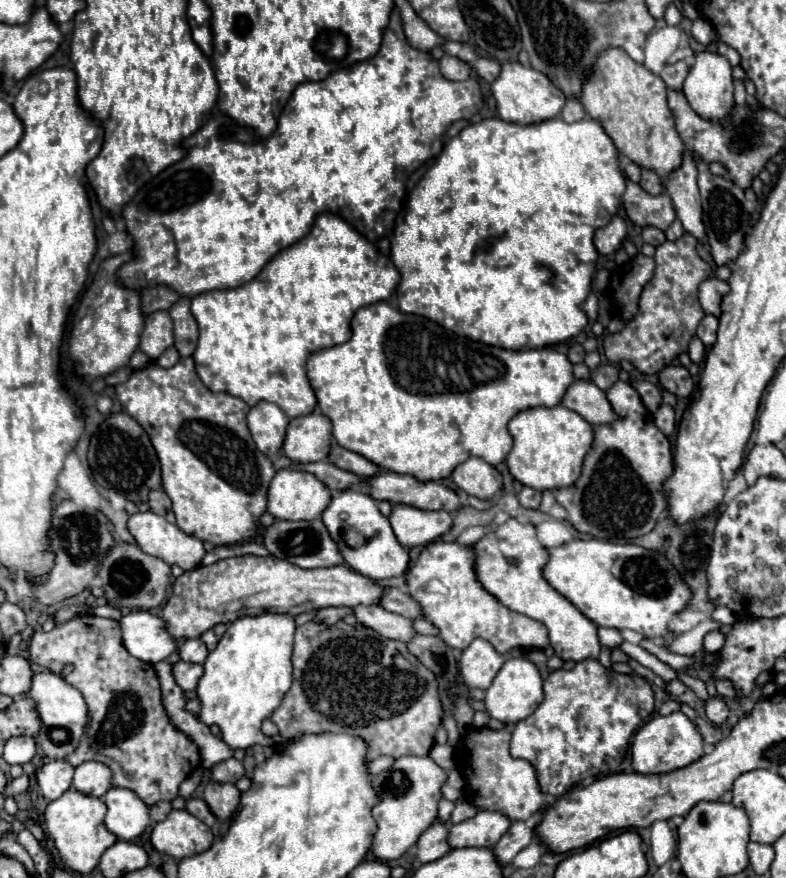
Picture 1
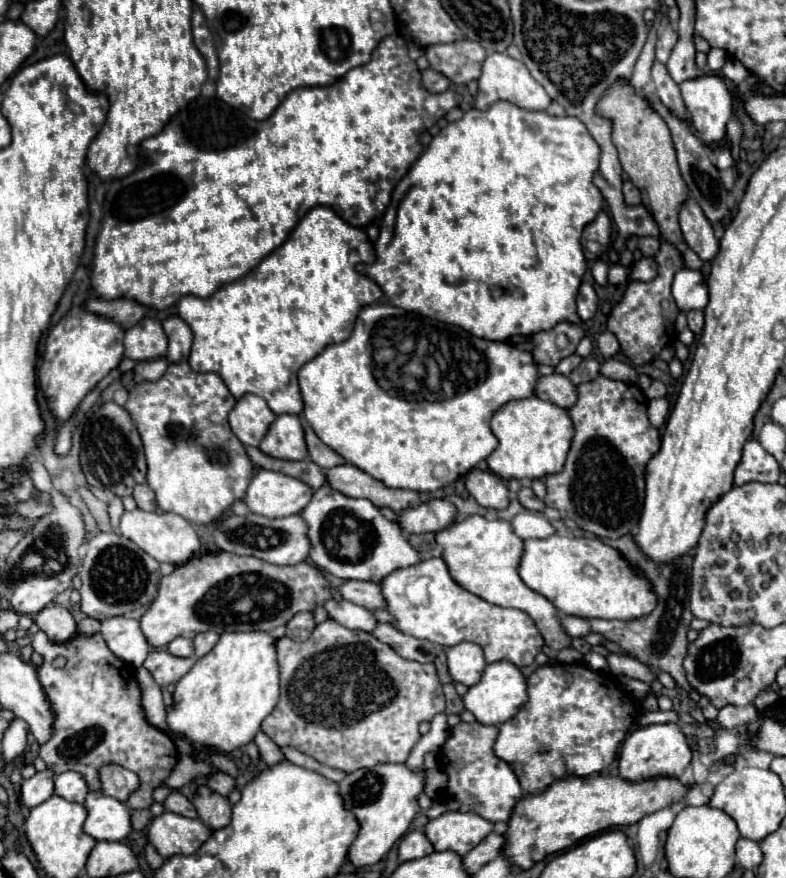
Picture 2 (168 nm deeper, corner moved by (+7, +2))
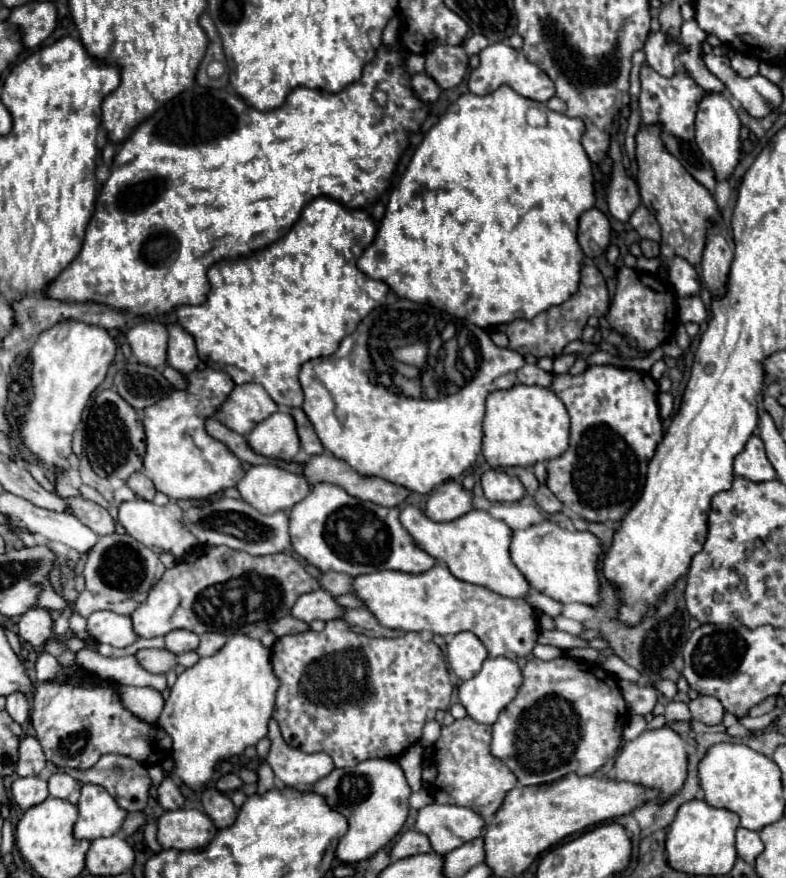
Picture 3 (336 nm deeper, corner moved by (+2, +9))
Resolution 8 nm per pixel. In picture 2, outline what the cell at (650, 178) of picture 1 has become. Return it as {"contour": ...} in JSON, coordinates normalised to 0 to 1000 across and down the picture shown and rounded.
{"contour":[[[800,205],[793,210],[793,223],[795,223],[795,232],[798,232],[798,235],[810,235],[810,232],[816,230],[813,216],[810,216]]]}

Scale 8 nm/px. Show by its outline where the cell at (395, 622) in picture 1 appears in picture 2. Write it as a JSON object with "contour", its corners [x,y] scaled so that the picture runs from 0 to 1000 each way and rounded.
{"contour":[[[416,683],[411,688],[411,692],[416,695],[416,702],[419,706],[426,706],[429,711],[439,713],[439,715],[447,715],[447,718],[464,718],[464,720],[472,720],[475,713],[480,711],[472,695],[467,692],[459,692],[449,686],[441,686],[441,683]]]}

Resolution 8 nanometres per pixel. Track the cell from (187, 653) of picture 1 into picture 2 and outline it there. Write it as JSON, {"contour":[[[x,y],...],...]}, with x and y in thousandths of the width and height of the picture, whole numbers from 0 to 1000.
{"contour":[[[223,727],[220,731],[215,731],[212,740],[220,745],[220,747],[246,747],[246,731],[240,727]]]}

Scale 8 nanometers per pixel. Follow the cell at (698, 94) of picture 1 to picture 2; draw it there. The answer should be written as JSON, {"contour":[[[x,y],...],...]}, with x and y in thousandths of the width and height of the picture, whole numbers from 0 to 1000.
{"contour":[[[897,84],[869,93],[866,107],[887,155],[902,166],[920,162],[922,144],[933,130],[933,112],[920,89],[912,84]]]}

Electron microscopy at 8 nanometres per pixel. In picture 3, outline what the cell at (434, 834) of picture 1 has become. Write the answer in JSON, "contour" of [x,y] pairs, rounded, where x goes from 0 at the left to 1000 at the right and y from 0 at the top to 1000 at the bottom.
{"contour":[[[517,946],[499,965],[496,976],[504,981],[504,978],[532,974],[532,972],[547,972],[547,969],[550,969],[550,965],[547,965],[547,958],[542,956],[542,951],[537,951],[532,946]]]}

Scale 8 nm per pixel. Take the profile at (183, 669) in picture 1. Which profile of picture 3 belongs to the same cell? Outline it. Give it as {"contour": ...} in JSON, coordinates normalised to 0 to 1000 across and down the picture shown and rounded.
{"contour":[[[178,739],[173,744],[173,751],[191,767],[214,767],[224,757],[244,760],[254,748],[252,748],[249,741],[221,746],[219,741],[211,741],[211,739]]]}

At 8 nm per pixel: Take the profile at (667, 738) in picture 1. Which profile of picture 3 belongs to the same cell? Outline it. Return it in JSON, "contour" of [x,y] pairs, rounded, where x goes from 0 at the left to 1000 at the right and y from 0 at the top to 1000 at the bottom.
{"contour":[[[850,826],[840,830],[822,830],[807,844],[796,844],[784,864],[784,887],[814,892],[819,896],[837,896],[842,901],[842,910],[850,910],[863,903],[863,899],[873,890],[875,878],[875,858],[873,844]]]}

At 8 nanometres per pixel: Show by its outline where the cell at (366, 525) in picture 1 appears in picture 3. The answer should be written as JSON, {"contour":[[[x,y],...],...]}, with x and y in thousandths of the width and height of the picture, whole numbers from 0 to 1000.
{"contour":[[[402,550],[394,564],[372,577],[369,612],[374,628],[410,653],[430,650],[448,657],[489,648],[537,653],[555,644],[555,637],[537,628],[511,600],[504,577],[450,568],[422,550]]]}

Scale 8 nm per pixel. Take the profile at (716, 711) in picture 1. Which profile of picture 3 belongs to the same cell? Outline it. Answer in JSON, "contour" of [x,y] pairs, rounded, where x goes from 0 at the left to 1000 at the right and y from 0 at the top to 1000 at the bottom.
{"contour":[[[888,794],[883,798],[875,801],[878,805],[878,812],[883,819],[888,821],[896,821],[898,826],[913,826],[919,823],[919,817],[921,817],[921,805],[913,796],[908,794]]]}

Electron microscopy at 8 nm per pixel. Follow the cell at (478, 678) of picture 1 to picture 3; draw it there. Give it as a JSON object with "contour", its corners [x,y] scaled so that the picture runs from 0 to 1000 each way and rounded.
{"contour":[[[583,721],[570,732],[570,755],[585,773],[601,773],[618,753],[621,741],[603,721]]]}

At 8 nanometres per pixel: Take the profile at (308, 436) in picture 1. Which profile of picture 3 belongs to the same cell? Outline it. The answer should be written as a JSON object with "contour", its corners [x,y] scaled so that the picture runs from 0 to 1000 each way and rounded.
{"contour":[[[356,468],[328,482],[316,495],[316,505],[326,516],[344,523],[372,525],[382,516],[374,477],[369,477],[369,470]]]}

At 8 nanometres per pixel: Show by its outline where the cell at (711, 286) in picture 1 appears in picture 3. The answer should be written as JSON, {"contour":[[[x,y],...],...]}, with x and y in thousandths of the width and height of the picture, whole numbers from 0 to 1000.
{"contour":[[[858,293],[852,297],[852,322],[858,327],[858,331],[865,338],[880,338],[880,336],[891,336],[891,315],[885,311],[885,306],[868,293]]]}

